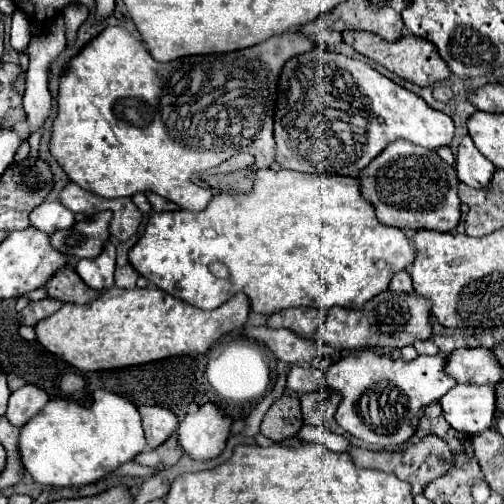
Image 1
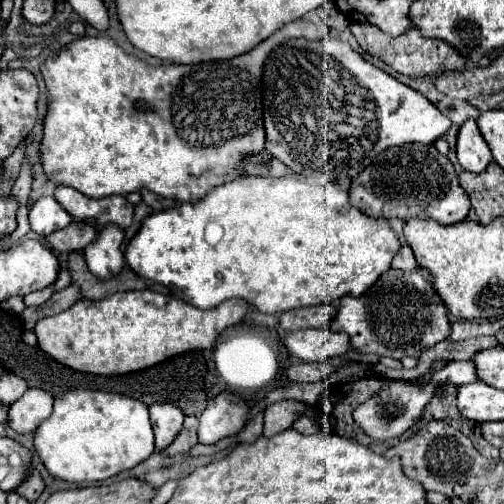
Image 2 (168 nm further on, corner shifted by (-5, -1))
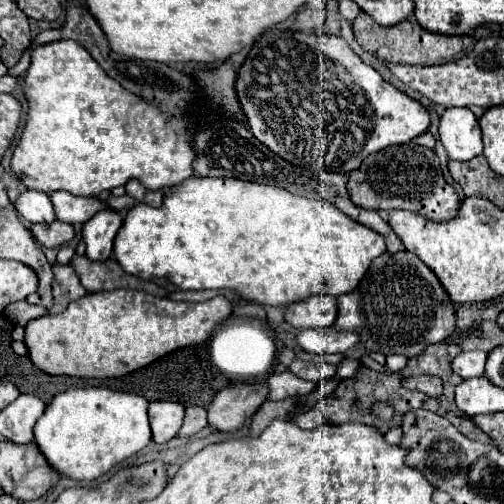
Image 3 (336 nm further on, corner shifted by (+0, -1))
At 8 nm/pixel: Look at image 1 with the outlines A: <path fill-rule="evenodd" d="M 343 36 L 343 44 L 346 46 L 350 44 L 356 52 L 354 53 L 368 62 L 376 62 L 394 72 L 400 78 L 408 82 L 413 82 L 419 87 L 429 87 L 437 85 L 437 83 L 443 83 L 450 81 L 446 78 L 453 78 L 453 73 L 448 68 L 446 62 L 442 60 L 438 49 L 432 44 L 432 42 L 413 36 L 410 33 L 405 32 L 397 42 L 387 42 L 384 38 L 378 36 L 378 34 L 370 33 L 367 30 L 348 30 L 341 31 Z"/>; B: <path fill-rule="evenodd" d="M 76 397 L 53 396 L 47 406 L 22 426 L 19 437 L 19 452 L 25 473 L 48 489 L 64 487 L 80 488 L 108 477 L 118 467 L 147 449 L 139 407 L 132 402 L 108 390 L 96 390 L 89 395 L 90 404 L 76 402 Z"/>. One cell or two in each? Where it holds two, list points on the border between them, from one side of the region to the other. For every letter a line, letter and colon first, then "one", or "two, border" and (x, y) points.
A: one
B: one

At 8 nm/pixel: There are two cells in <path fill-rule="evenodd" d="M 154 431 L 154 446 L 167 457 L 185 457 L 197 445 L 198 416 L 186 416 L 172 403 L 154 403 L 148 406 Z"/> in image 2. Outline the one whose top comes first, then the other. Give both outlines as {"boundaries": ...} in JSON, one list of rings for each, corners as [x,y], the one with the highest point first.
{"boundaries":[[[[169,402],[154,403],[148,406],[148,410],[154,431],[154,446],[157,451],[161,451],[179,435],[186,415]]],[[[198,416],[184,417],[183,427],[179,435],[168,447],[162,450],[163,455],[167,455],[167,457],[173,457],[174,455],[185,457],[185,455],[188,455],[190,449],[198,443],[197,427]]]]}

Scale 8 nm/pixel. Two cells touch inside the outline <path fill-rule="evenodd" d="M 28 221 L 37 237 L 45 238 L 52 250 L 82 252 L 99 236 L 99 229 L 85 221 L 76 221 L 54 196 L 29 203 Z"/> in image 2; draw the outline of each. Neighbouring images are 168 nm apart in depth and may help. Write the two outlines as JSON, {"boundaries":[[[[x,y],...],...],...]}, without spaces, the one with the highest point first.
{"boundaries":[[[[44,196],[29,203],[28,221],[31,233],[36,233],[39,238],[46,238],[58,229],[65,229],[73,220],[54,196]]],[[[73,220],[65,229],[58,229],[45,239],[52,248],[58,252],[82,252],[99,236],[99,229],[85,221]]]]}

